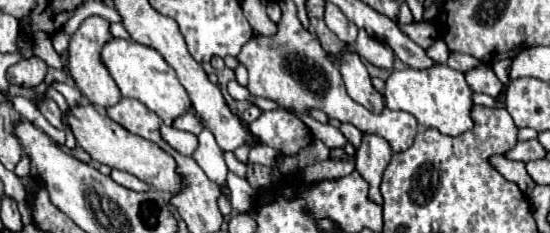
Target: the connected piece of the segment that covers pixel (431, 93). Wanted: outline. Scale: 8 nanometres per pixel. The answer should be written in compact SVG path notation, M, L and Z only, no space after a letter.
M433 64L425 70L405 68L401 72L393 72L385 82L385 102L387 108L409 112L421 126L437 128L447 136L459 136L473 128L473 90L465 82L465 74L451 70L447 64Z

